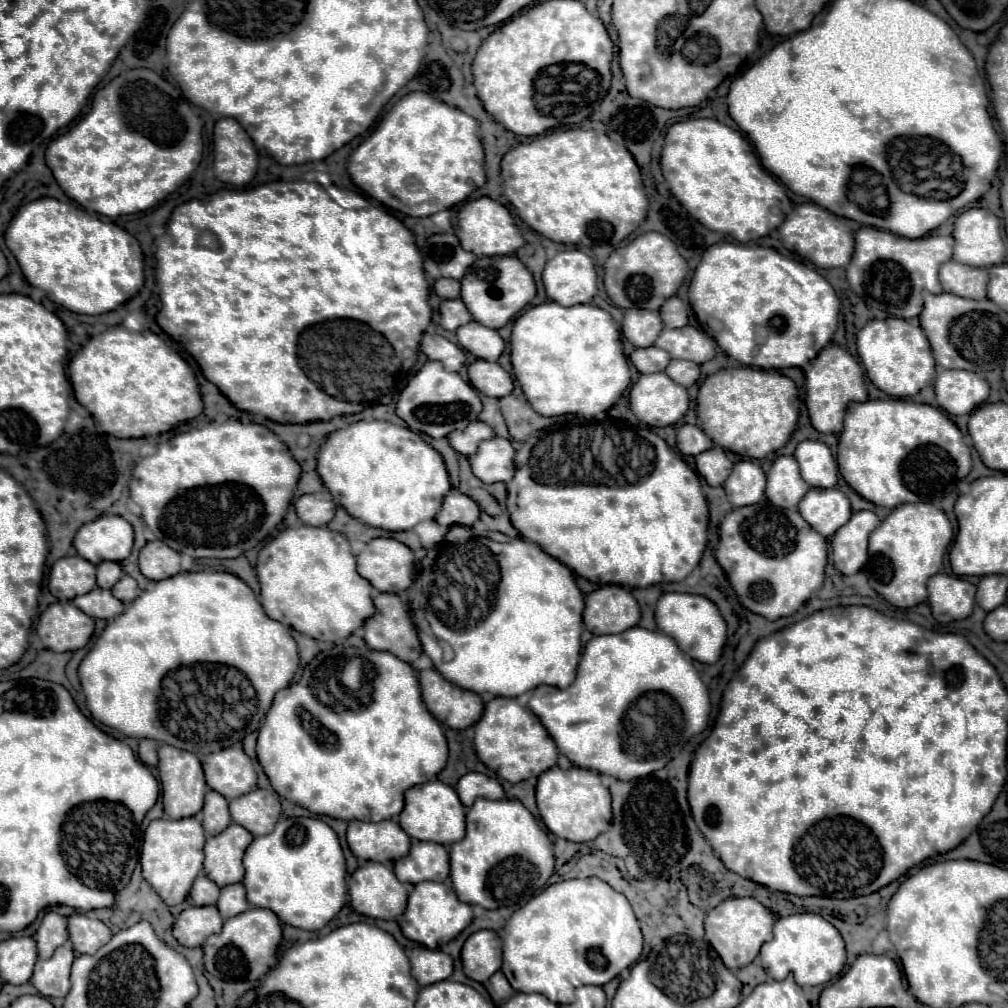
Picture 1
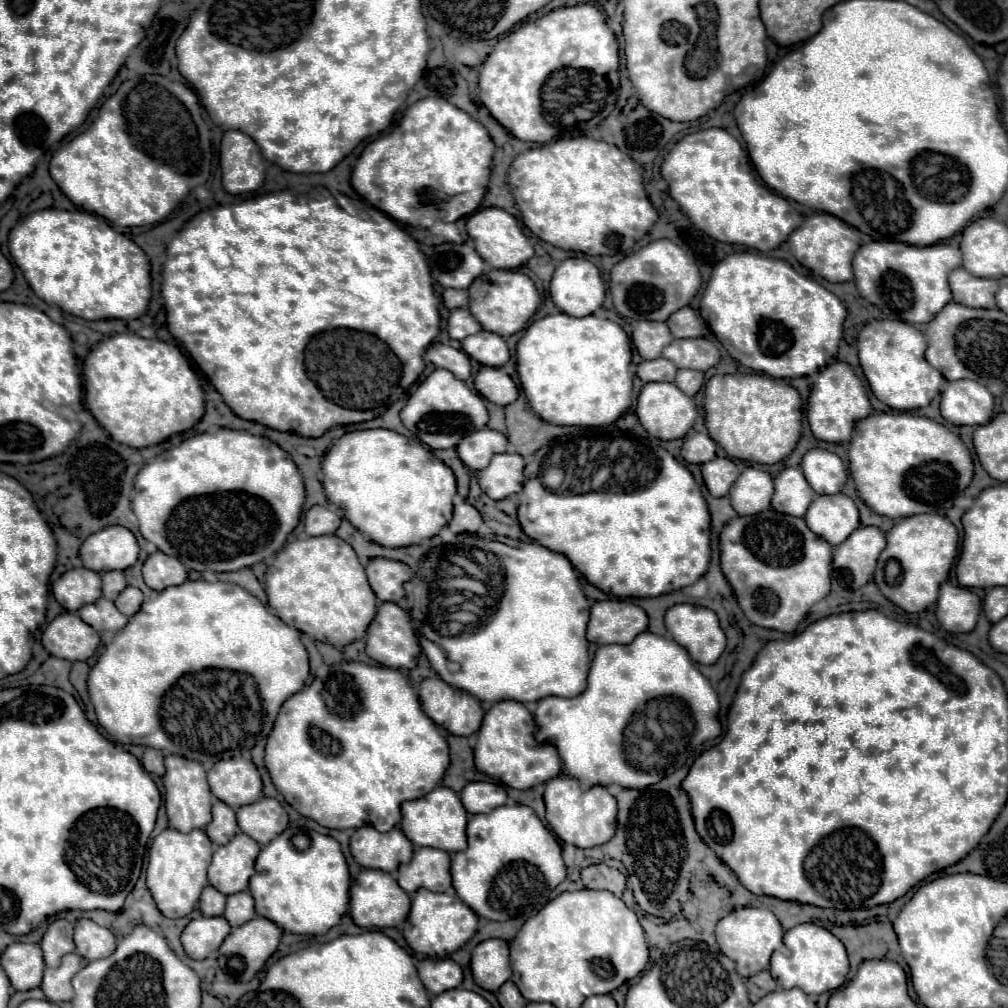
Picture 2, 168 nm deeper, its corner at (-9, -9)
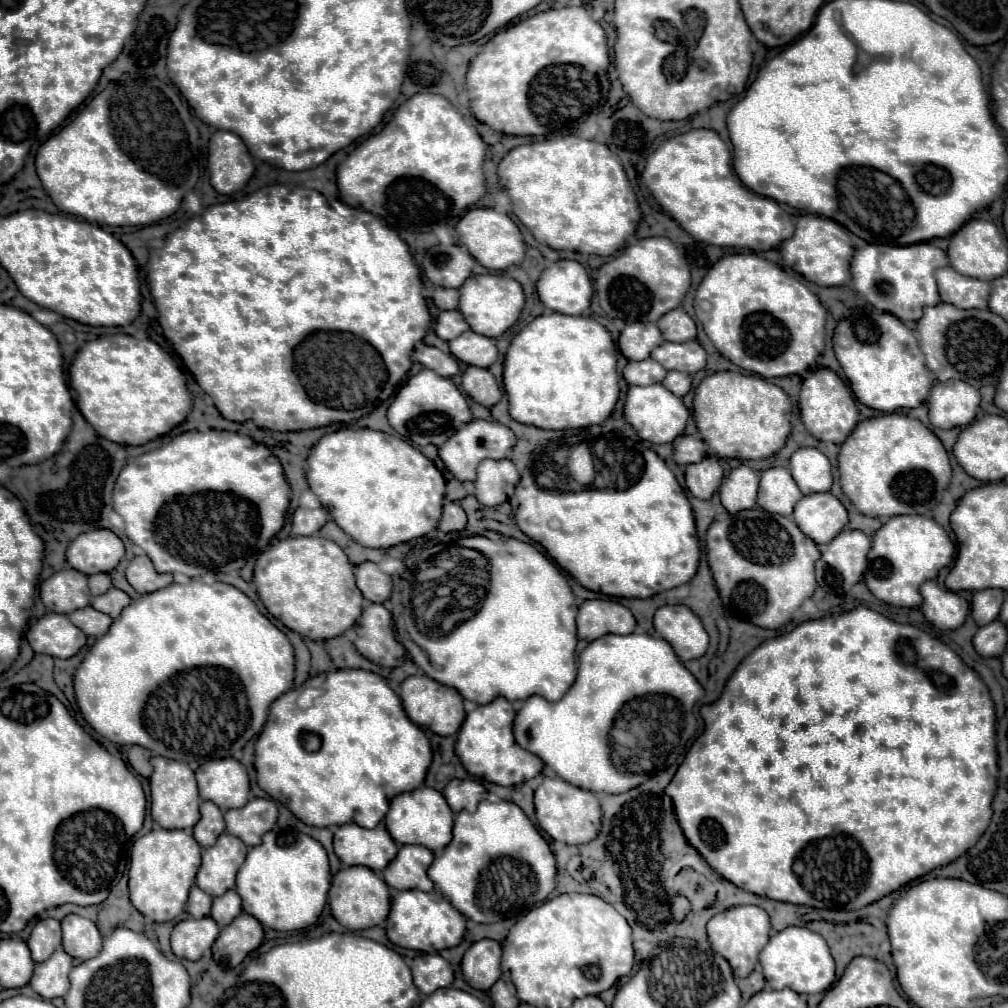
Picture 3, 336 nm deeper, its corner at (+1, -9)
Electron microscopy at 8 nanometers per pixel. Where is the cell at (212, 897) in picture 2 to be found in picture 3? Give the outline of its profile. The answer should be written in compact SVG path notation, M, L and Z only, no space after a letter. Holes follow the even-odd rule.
M193 886L189 892L189 900L187 900L187 912L193 918L205 918L211 912L211 902L213 902L213 898L207 892Z

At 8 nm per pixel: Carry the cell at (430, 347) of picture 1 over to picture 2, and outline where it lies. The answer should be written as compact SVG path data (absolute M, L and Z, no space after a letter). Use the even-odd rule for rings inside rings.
M435 342L427 348L427 360L433 362L437 368L445 368L455 374L459 380L467 380L471 376L471 362L463 350L455 350L441 342Z

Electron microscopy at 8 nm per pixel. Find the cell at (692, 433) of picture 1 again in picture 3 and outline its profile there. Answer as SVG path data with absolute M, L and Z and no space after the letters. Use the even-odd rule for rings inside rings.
M677 436L677 440L673 442L673 460L677 464L693 464L693 462L701 462L705 458L705 442L699 436Z

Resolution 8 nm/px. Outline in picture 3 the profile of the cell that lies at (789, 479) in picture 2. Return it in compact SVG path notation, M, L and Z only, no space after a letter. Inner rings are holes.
M769 468L761 474L759 506L767 512L791 516L795 504L803 498L787 468Z

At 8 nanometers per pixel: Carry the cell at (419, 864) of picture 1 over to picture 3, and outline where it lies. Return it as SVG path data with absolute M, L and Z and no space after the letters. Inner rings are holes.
M401 846L395 860L385 868L385 882L395 890L431 892L435 888L433 880L427 876L431 862L433 852L429 852L429 848Z

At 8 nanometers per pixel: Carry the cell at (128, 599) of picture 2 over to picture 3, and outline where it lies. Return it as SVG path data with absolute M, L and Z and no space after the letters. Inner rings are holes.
M111 588L109 592L105 592L105 594L101 594L101 596L95 596L95 598L91 600L91 606L95 606L99 612L109 614L109 616L115 620L129 602L131 602L131 598L129 598L123 590Z

